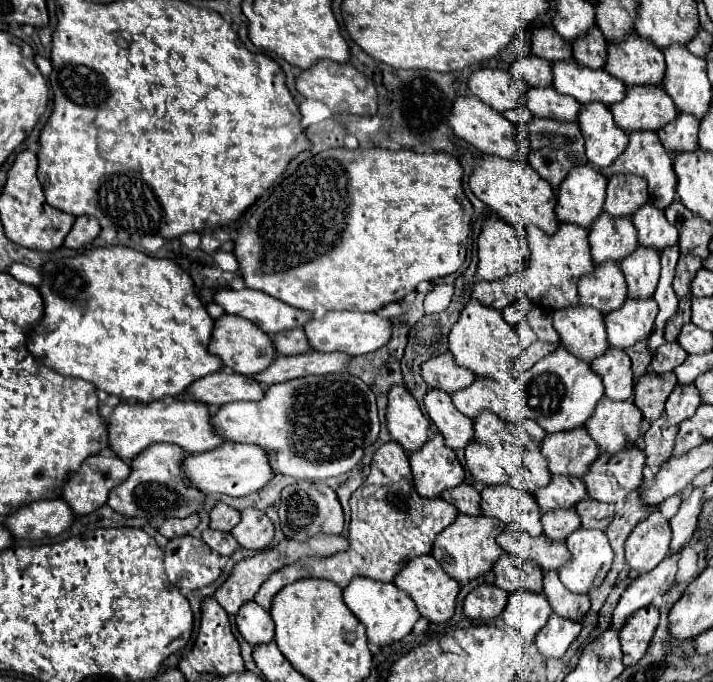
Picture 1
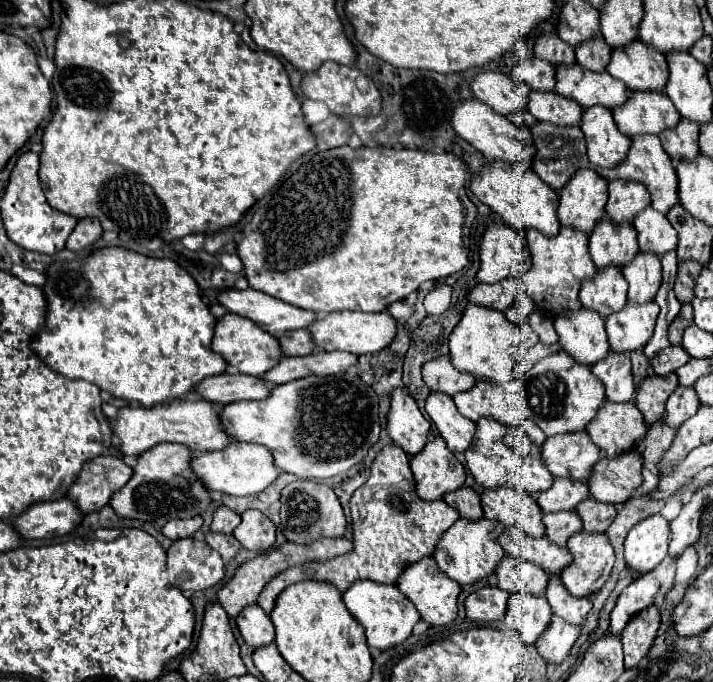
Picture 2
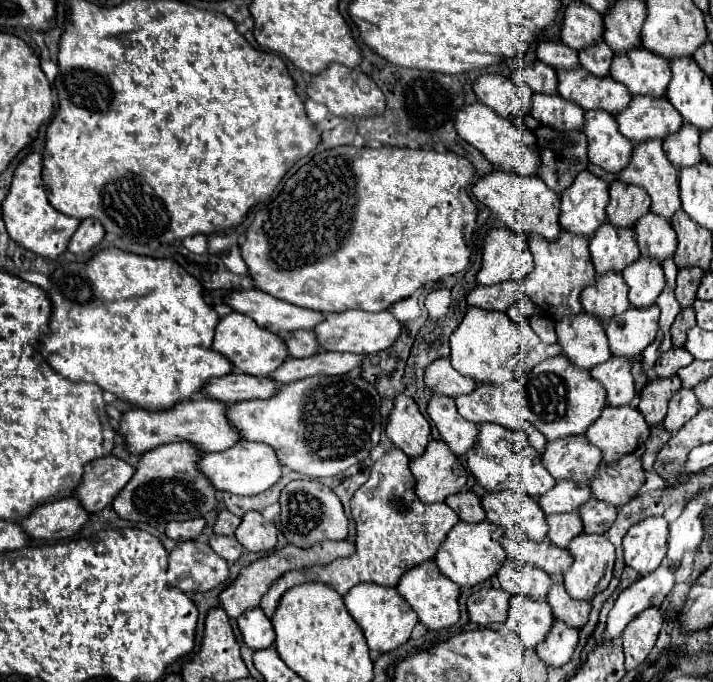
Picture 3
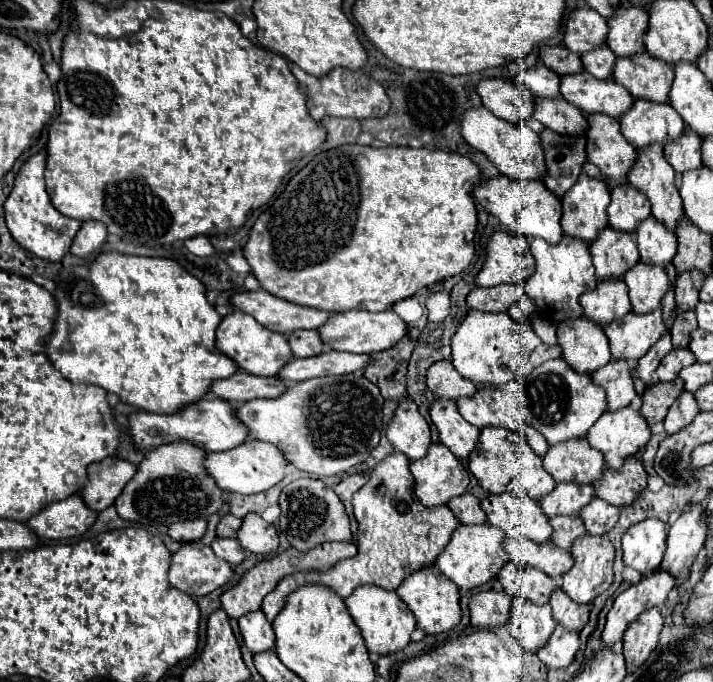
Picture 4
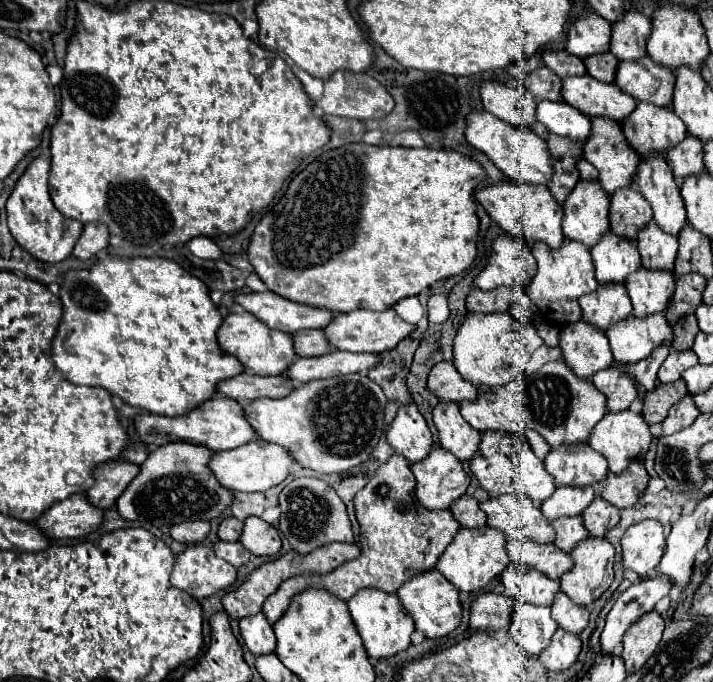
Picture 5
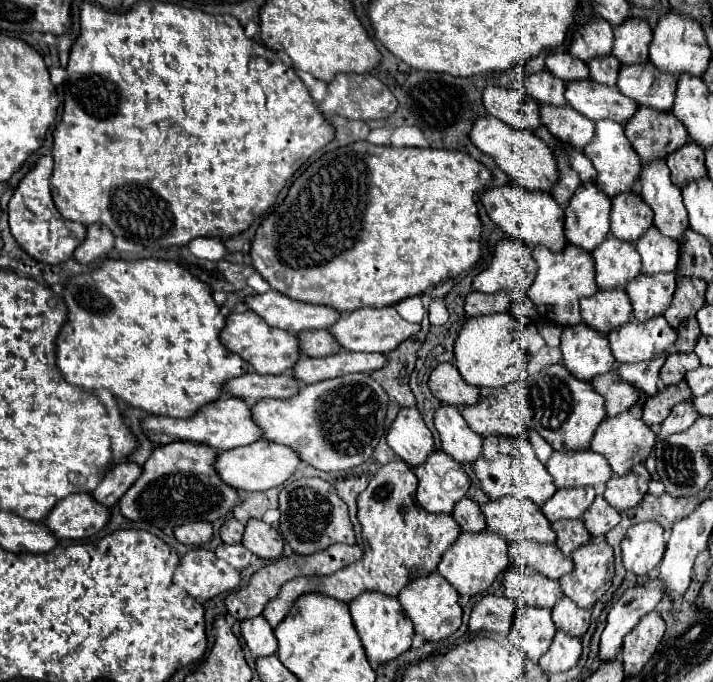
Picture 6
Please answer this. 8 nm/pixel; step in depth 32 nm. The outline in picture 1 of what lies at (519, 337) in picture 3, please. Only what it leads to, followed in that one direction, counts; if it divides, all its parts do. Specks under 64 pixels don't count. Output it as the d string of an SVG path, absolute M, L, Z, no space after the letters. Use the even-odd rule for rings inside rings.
M468 300L464 310L460 312L460 320L450 328L448 344L458 366L472 370L476 376L492 378L498 382L510 380L512 364L522 354L520 338L516 330L504 322L502 312L496 308L488 308L478 300Z

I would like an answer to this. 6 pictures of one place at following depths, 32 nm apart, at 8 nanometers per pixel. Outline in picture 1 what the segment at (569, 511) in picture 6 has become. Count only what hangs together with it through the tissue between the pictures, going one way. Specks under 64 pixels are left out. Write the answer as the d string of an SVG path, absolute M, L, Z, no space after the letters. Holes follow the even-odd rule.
M552 474L552 480L548 486L538 488L534 492L534 498L538 506L548 512L556 508L572 508L578 500L586 496L586 486L576 476L564 476L564 474Z

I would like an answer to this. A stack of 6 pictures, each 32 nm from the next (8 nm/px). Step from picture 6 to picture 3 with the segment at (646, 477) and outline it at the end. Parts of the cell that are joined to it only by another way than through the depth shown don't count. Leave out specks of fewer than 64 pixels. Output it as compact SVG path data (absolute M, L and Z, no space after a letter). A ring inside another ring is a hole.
M626 454L616 462L602 462L598 474L590 480L594 498L612 506L622 506L636 496L644 484L642 460L636 454Z

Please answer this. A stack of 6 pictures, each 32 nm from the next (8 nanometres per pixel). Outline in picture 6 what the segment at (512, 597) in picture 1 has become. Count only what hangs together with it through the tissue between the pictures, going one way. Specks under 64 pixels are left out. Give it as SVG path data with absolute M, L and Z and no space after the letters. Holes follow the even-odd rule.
M532 606L516 608L510 640L514 642L514 646L522 648L530 660L538 662L538 658L552 644L554 634L556 634L556 624L550 618L548 608L532 608Z

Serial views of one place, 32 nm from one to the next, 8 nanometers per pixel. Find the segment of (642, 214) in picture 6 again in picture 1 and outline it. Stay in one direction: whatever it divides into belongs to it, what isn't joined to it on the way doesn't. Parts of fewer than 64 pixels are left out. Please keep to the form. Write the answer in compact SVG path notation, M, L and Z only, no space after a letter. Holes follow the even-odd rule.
M634 174L610 176L606 186L604 212L608 212L614 218L620 218L620 216L630 218L642 204L650 200L646 186L648 184Z

